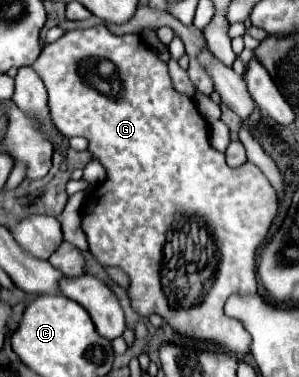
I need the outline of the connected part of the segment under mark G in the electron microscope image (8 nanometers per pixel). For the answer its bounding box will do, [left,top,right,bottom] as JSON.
[32,26,278,356]

